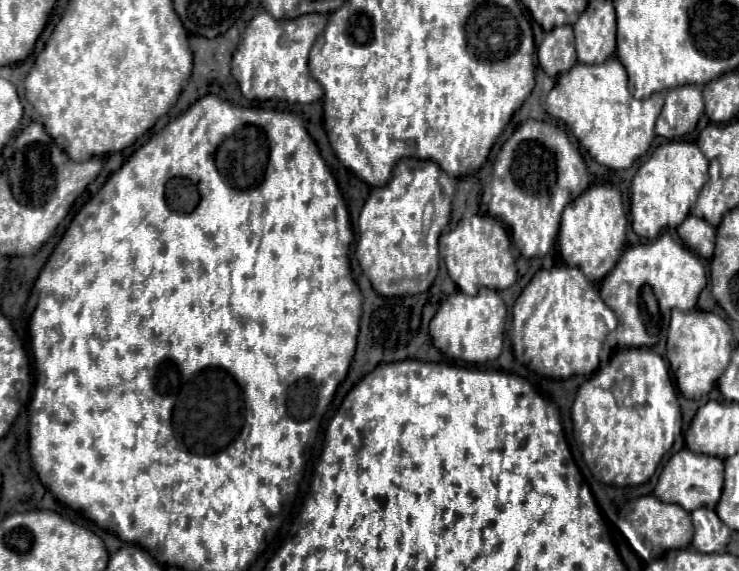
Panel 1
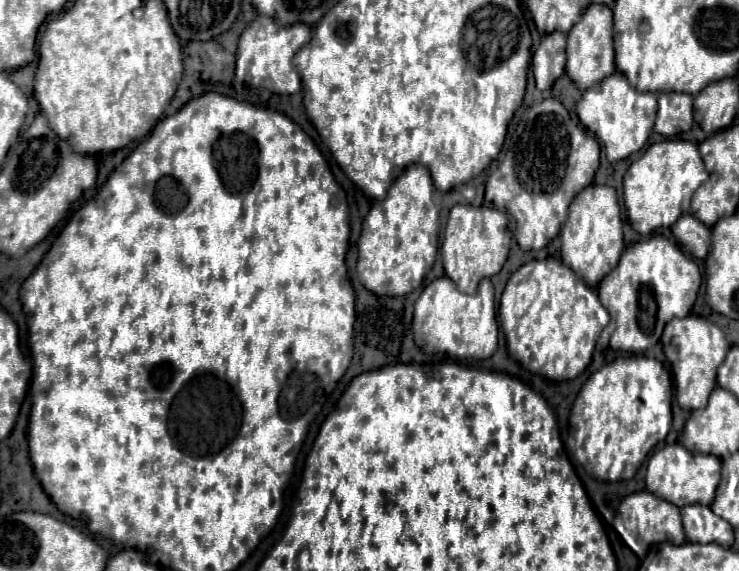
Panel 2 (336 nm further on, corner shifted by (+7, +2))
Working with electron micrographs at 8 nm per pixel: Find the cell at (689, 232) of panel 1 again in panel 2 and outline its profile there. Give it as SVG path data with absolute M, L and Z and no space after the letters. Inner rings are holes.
M684 214L672 226L672 234L680 248L694 256L695 259L705 259L710 250L710 228L706 228L692 214Z

